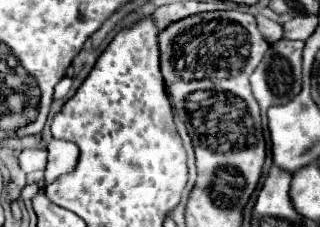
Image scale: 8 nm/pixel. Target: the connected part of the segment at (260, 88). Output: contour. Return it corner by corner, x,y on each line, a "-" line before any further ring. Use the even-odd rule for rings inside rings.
280,39
276,43
270,45
270,49
266,51
262,63
256,67
256,71
250,77
250,85
252,85
252,93
262,109
262,121
266,125
266,109
270,105
282,105
288,103
294,95
300,93
302,83
300,83
300,71
302,71
302,49
304,49
304,41
288,41
288,39

